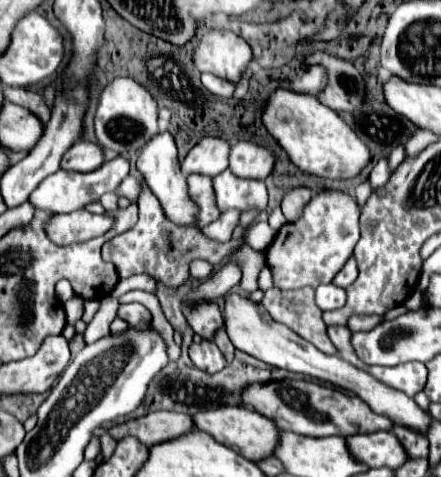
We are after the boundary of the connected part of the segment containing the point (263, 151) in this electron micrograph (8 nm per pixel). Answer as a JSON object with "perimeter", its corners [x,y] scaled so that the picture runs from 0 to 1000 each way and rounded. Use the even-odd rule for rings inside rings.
{"perimeter":[[[542,294],[524,310],[519,340],[524,340],[519,352],[528,365],[537,365],[546,373],[601,377],[624,348],[624,327],[605,310],[578,302],[578,298]]]}

